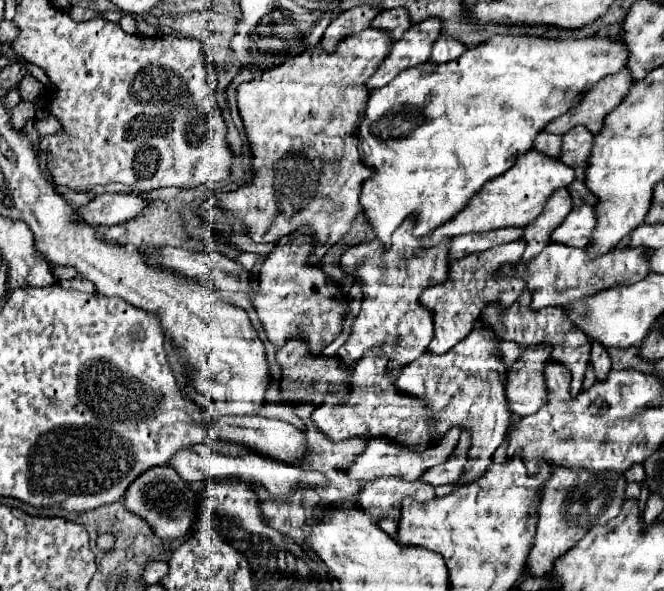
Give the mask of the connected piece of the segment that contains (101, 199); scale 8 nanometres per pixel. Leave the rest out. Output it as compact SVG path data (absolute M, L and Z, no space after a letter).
M105 192L95 196L89 206L77 210L79 220L93 226L113 226L133 220L149 206L143 192Z

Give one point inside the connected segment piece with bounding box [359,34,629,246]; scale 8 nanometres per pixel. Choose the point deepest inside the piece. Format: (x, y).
(436, 136)

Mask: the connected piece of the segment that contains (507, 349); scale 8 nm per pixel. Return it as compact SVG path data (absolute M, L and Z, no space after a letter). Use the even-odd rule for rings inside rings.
M503 342L503 356L507 356L507 364L509 364L509 366L519 360L519 356L523 354L523 350L525 350L525 346L521 346L521 344Z

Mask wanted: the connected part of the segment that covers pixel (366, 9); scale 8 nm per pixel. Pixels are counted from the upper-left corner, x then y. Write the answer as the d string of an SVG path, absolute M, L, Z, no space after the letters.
M369 4L351 8L347 12L341 12L327 26L327 30L323 34L323 40L321 40L323 48L327 48L327 52L329 52L329 50L335 48L335 44L341 38L347 38L347 36L353 36L353 34L359 34L359 32L367 30L377 14L381 14L381 8L375 8L375 6L369 6Z

